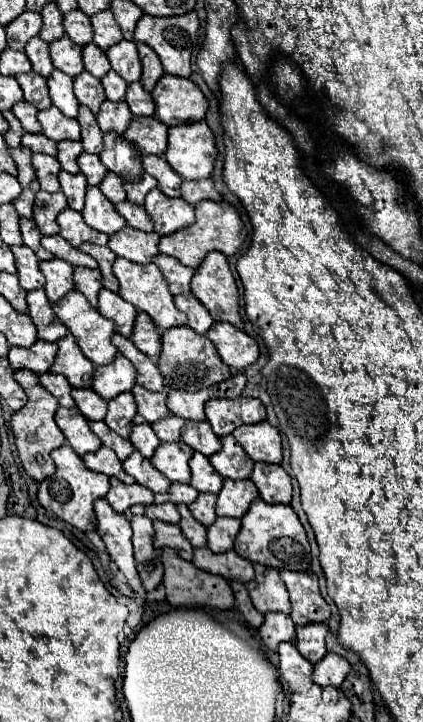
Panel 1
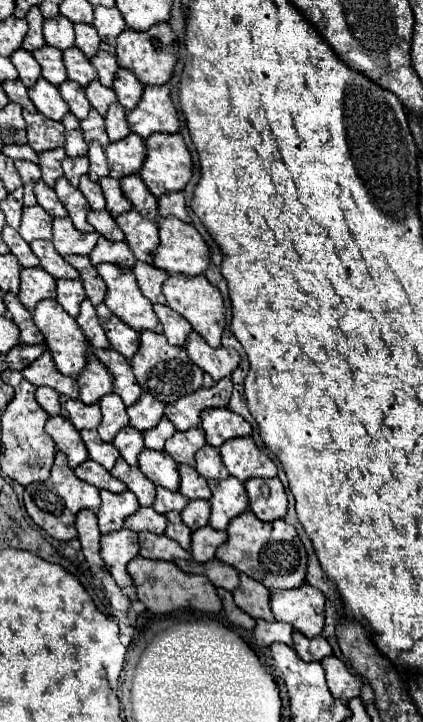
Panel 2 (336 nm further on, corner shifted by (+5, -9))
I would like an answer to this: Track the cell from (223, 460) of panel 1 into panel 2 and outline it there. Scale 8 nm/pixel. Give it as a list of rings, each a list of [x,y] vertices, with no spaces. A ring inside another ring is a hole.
[[[206,444],[196,452],[196,470],[206,480],[224,480],[228,476],[228,470],[218,454],[218,448]]]

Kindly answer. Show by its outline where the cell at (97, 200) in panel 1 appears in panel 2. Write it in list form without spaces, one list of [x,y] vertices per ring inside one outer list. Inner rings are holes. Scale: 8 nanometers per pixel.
[[[62,176],[60,180],[56,180],[54,192],[58,194],[60,202],[62,202],[64,208],[68,210],[68,216],[70,216],[70,220],[74,222],[74,226],[76,226],[80,232],[94,232],[94,228],[86,222],[86,214],[88,214],[90,208],[88,208],[88,202],[84,200],[84,194],[78,192],[78,188],[70,186],[64,176]]]

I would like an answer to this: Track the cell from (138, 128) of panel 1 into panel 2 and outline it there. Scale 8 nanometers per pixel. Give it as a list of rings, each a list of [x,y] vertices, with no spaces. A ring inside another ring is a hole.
[[[130,134],[120,142],[112,142],[106,148],[106,158],[110,166],[110,176],[120,180],[124,176],[136,174],[146,158],[146,144],[140,136]]]

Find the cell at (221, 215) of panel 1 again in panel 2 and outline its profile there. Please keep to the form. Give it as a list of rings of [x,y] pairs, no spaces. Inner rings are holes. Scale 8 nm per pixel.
[[[172,216],[158,218],[160,244],[154,254],[154,266],[168,274],[184,274],[188,278],[204,274],[210,264],[210,250],[200,232]]]

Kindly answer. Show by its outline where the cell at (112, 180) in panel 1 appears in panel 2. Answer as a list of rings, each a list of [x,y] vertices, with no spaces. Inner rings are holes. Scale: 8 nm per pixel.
[[[82,176],[80,178],[80,184],[78,184],[80,192],[86,196],[88,204],[92,206],[92,210],[104,210],[106,208],[106,200],[102,196],[102,190],[96,182],[92,182],[88,176]]]

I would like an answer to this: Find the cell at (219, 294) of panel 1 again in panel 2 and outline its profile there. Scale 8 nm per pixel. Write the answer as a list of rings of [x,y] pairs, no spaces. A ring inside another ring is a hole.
[[[168,276],[168,280],[162,286],[166,302],[172,310],[176,310],[180,316],[184,316],[190,326],[212,346],[218,348],[220,346],[220,336],[224,330],[224,300],[222,294],[216,286],[212,286],[206,276],[194,276],[194,278],[186,278],[186,276]]]

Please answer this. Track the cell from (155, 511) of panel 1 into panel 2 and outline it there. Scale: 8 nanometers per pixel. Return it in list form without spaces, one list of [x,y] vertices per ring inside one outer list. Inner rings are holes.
[[[138,508],[138,512],[134,512],[132,516],[128,516],[128,520],[124,520],[124,526],[134,532],[148,530],[154,534],[164,534],[166,518],[158,514],[154,508]]]

